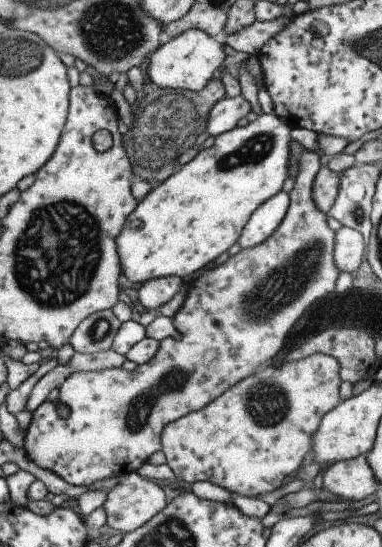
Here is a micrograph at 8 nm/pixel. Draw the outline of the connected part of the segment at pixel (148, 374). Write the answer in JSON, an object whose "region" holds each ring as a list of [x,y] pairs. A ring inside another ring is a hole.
{"region":[[[304,150],[301,153],[299,165],[297,165],[297,176],[295,177],[293,187],[291,187],[291,190],[288,192],[288,208],[285,217],[283,217],[277,229],[273,230],[272,234],[269,235],[263,243],[259,243],[259,245],[255,245],[255,247],[251,247],[251,249],[241,249],[236,254],[229,255],[222,264],[215,265],[211,267],[211,269],[208,269],[208,267],[202,269],[201,275],[188,284],[184,300],[179,310],[171,317],[176,335],[166,337],[158,342],[157,353],[155,353],[147,363],[139,364],[133,371],[127,371],[121,367],[117,369],[101,369],[83,373],[71,373],[71,375],[59,385],[57,395],[57,403],[62,403],[69,409],[69,415],[67,415],[67,417],[59,417],[59,415],[57,415],[57,405],[46,400],[41,402],[41,405],[31,412],[31,421],[24,432],[21,448],[25,450],[27,457],[29,457],[35,465],[39,465],[39,467],[47,469],[51,471],[51,473],[55,473],[57,477],[60,477],[63,481],[73,486],[87,486],[91,485],[91,483],[95,483],[95,481],[101,481],[108,477],[117,478],[121,474],[135,472],[142,463],[147,461],[149,455],[153,455],[155,451],[161,449],[160,433],[167,423],[179,419],[181,416],[187,415],[187,413],[191,411],[205,407],[207,403],[211,403],[213,399],[219,397],[221,393],[227,391],[227,389],[235,385],[237,381],[245,379],[245,377],[251,375],[259,365],[263,365],[265,361],[273,359],[273,357],[279,353],[279,349],[281,349],[281,345],[283,345],[283,339],[285,339],[287,331],[293,327],[293,323],[303,315],[303,311],[305,311],[313,301],[317,301],[317,299],[321,299],[321,297],[325,297],[325,295],[329,295],[329,293],[333,291],[335,279],[337,279],[338,275],[332,255],[334,248],[334,231],[331,230],[327,226],[327,222],[325,222],[326,214],[315,207],[312,199],[312,183],[317,170],[321,166],[321,156],[318,156],[317,153],[309,150]],[[210,349],[217,352],[214,368],[206,367],[203,364],[203,355]]]}

